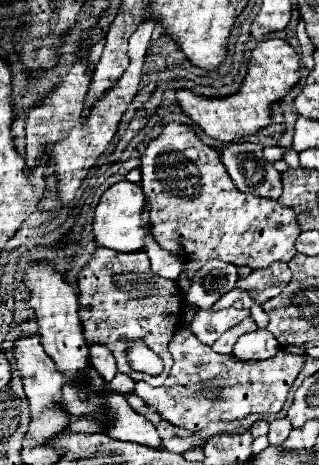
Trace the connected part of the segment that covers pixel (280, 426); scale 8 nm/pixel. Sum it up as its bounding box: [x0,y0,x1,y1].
[267,418,293,446]

